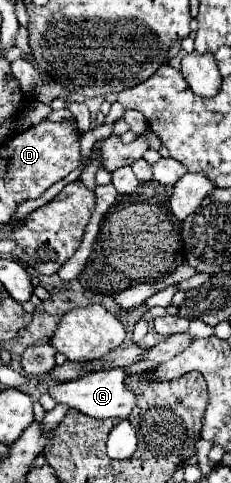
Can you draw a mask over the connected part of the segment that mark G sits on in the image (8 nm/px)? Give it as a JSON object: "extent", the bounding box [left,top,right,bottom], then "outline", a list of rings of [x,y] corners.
{"extent":[48,368,134,419],"outline":[[[115,368],[114,371],[94,371],[94,375],[86,375],[76,381],[52,385],[48,393],[56,403],[76,409],[82,415],[88,415],[94,419],[108,419],[108,417],[126,419],[134,409],[134,393],[124,385],[124,377],[126,373],[122,368]]]}

